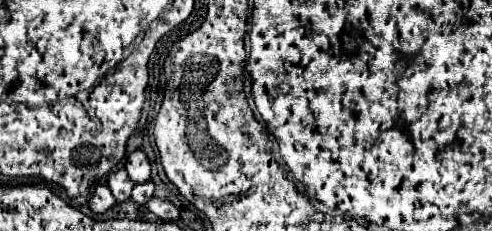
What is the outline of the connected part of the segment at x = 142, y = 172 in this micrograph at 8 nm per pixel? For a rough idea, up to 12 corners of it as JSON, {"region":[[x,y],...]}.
{"region":[[141,149],[127,155],[125,169],[135,183],[149,181],[151,165]]}

